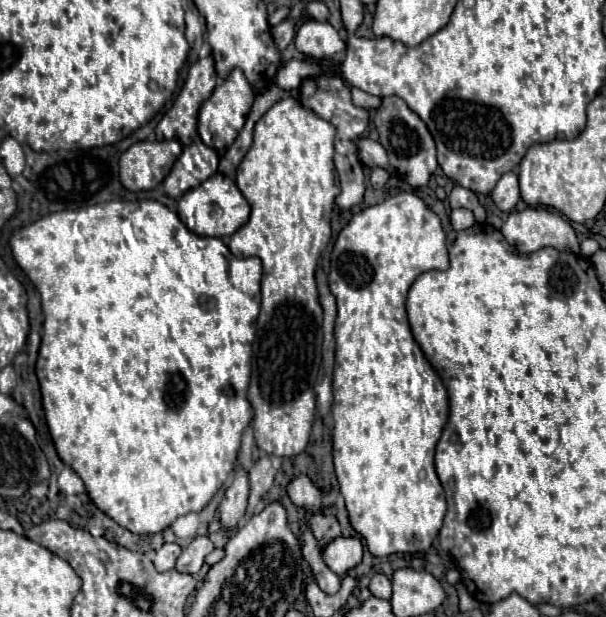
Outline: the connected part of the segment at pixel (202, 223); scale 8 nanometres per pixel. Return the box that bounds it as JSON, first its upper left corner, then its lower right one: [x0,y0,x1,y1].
[177,173,249,237]

